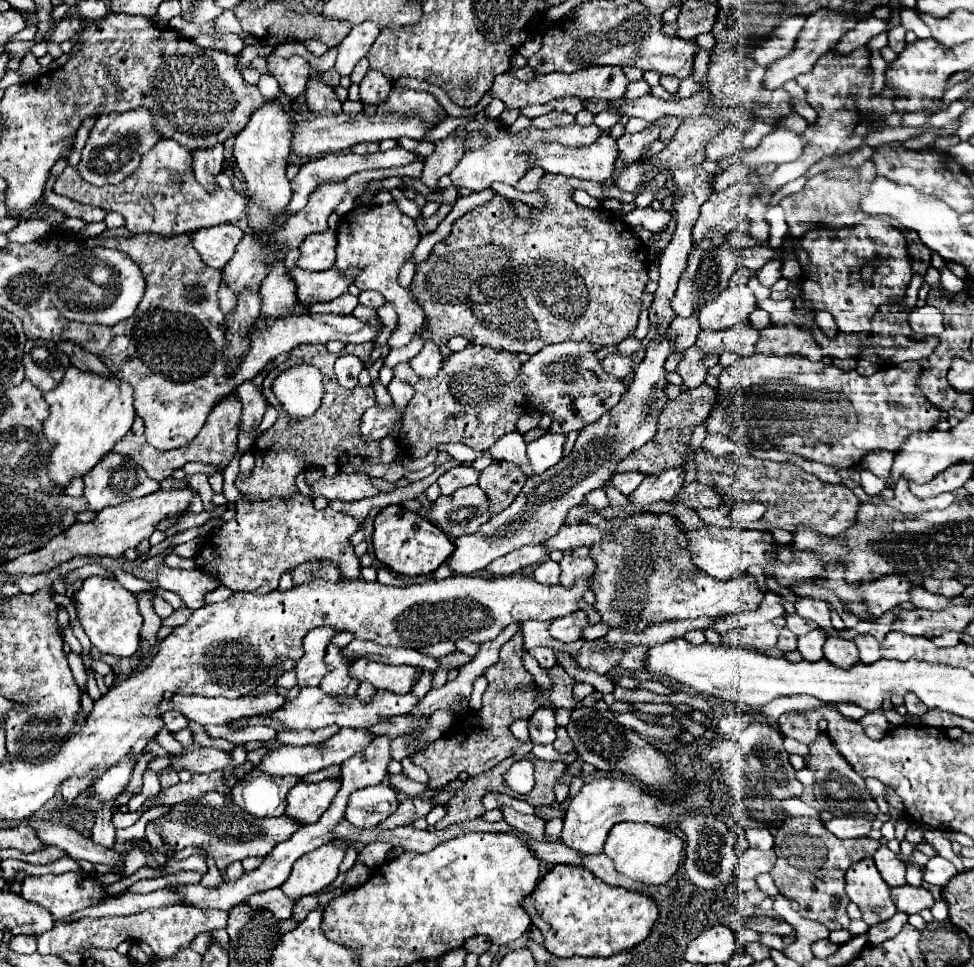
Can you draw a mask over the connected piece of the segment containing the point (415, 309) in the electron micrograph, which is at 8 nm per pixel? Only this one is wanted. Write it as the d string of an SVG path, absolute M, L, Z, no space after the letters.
M388 202L384 206L368 204L354 208L346 216L340 218L338 226L338 248L336 248L336 270L348 270L352 266L362 268L362 274L356 278L356 286L360 290L376 290L380 292L390 304L394 304L398 312L398 328L388 340L390 348L406 346L418 328L424 324L424 312L416 304L414 296L408 288L402 288L398 284L398 272L404 260L414 252L416 244L420 240L420 232L416 228L416 220L400 212L396 202Z

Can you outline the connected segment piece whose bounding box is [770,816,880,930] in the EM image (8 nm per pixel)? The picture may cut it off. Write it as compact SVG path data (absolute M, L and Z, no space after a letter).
M788 816L774 834L774 852L778 856L770 876L778 892L800 904L800 916L824 924L828 930L844 930L850 924L846 906L850 904L848 894L844 892L844 874L846 870L860 862L864 856L874 856L880 848L880 840L874 838L854 838L840 840L834 834L824 830L822 820L808 816Z

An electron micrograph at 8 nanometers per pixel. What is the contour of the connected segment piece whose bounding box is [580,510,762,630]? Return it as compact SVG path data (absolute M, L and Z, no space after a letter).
M598 510L586 512L580 522L592 524L602 530L602 534L610 534L610 538L602 538L590 546L590 558L596 562L596 572L592 580L592 590L596 594L594 610L602 616L602 624L608 628L624 628L624 630L646 630L656 622L668 620L688 620L688 618L720 618L726 614L738 614L756 610L760 604L762 592L756 586L756 580L750 574L738 574L728 582L720 582L716 578L708 578L708 574L696 574L696 578L676 578L676 574L684 574L688 566L692 566L692 558L680 550L680 534L684 532L676 522L672 522L672 514L632 514L624 518L604 518Z

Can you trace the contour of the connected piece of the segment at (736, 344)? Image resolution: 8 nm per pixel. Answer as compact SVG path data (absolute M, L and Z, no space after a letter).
M740 324L728 330L720 332L708 332L702 330L698 334L696 346L704 350L704 354L716 354L722 352L736 352L738 356L750 356L754 354L754 344L760 340L760 332L754 330L750 324Z

